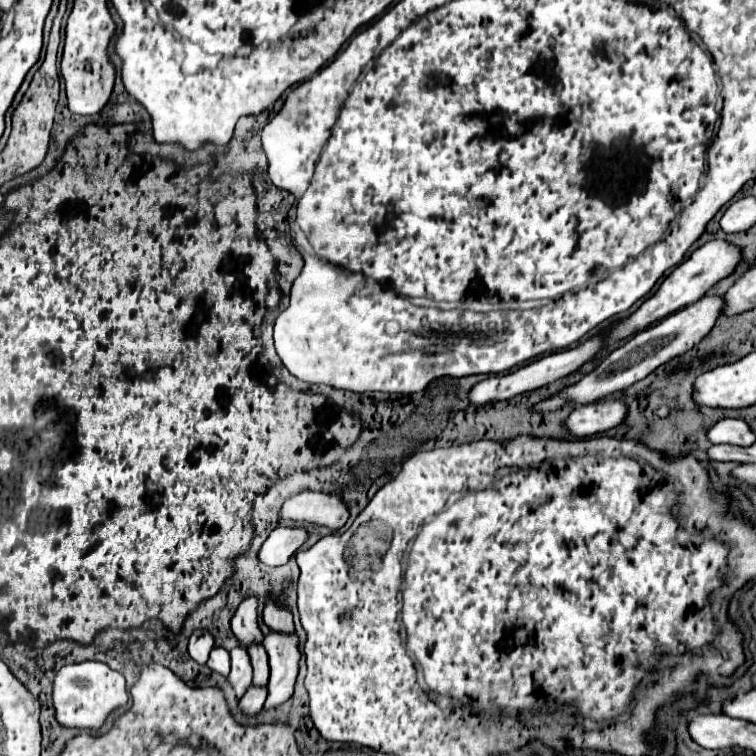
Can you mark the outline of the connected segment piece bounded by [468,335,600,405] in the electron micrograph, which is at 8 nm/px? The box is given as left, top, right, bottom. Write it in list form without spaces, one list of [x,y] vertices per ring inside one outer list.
[[[598,335],[584,341],[582,345],[574,347],[574,349],[566,349],[566,351],[560,351],[560,353],[550,353],[538,361],[532,361],[528,363],[526,367],[520,367],[518,371],[514,373],[506,373],[506,375],[496,375],[496,377],[488,377],[488,379],[482,379],[480,383],[476,383],[470,391],[468,391],[468,401],[472,405],[484,405],[484,403],[492,403],[492,401],[508,401],[520,393],[526,393],[526,391],[534,391],[534,389],[540,389],[542,385],[548,385],[564,375],[570,375],[572,371],[576,371],[580,365],[584,365],[588,359],[592,359],[596,355],[596,351],[600,349],[598,347]]]

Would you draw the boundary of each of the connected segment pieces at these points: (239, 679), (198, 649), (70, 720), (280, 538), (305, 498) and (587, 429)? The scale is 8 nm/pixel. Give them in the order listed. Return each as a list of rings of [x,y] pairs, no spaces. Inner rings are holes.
[[[234,647],[230,651],[232,657],[232,671],[228,675],[230,685],[236,691],[236,697],[242,699],[242,695],[246,693],[246,689],[250,687],[250,679],[252,679],[252,667],[250,667],[250,657],[246,651],[242,651],[242,647]]]
[[[194,631],[188,643],[188,653],[198,665],[204,665],[208,661],[208,653],[212,647],[214,647],[214,639],[208,631]]]
[[[100,661],[64,665],[54,677],[52,701],[56,709],[56,721],[62,727],[98,731],[118,707],[124,707],[128,703],[126,679],[120,671],[112,671],[106,663]]]
[[[278,527],[270,533],[270,537],[262,543],[258,551],[258,561],[268,567],[284,565],[306,541],[308,533],[302,527]]]
[[[310,491],[288,499],[280,509],[280,517],[284,521],[316,523],[336,531],[348,521],[348,509],[342,499]]]
[[[600,401],[594,405],[582,405],[576,407],[566,421],[562,423],[562,427],[578,437],[592,437],[596,433],[604,433],[612,427],[616,427],[618,423],[622,423],[622,419],[626,417],[626,409],[622,407],[622,403],[618,401]]]

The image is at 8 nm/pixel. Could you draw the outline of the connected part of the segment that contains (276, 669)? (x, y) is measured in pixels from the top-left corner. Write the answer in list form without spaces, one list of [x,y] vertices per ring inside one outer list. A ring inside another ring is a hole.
[[[268,633],[264,637],[264,647],[270,657],[270,683],[264,709],[274,709],[286,703],[294,693],[294,681],[298,675],[298,637]]]

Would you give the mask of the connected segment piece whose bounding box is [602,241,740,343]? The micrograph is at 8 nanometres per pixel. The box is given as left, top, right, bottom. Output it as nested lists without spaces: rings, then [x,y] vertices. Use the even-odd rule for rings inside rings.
[[[708,241],[708,243],[704,243],[704,245],[698,247],[686,261],[682,261],[682,263],[662,281],[660,289],[658,289],[652,297],[648,297],[632,315],[628,315],[628,317],[624,317],[624,319],[612,323],[612,325],[602,333],[602,335],[604,335],[604,341],[606,341],[606,343],[622,341],[622,339],[626,339],[626,337],[630,337],[630,335],[634,335],[634,333],[638,333],[638,331],[650,327],[652,323],[660,321],[664,315],[670,315],[670,313],[674,313],[674,311],[678,311],[678,309],[682,309],[682,307],[694,303],[698,297],[704,297],[704,293],[706,293],[714,283],[718,283],[718,281],[724,279],[726,275],[730,275],[730,273],[734,271],[734,267],[736,267],[738,261],[740,261],[740,251],[738,251],[734,245],[730,245],[730,243],[726,243],[726,241]]]

